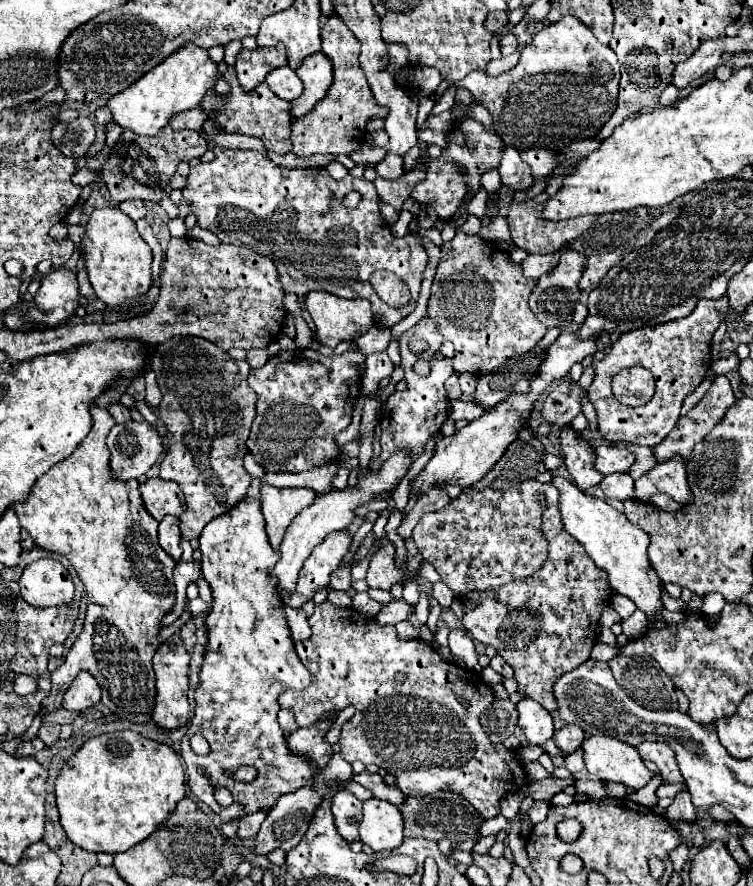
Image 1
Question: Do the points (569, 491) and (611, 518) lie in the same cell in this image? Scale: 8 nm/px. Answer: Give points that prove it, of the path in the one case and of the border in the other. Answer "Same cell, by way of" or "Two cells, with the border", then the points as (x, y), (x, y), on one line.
Same cell, by way of (585, 513)

